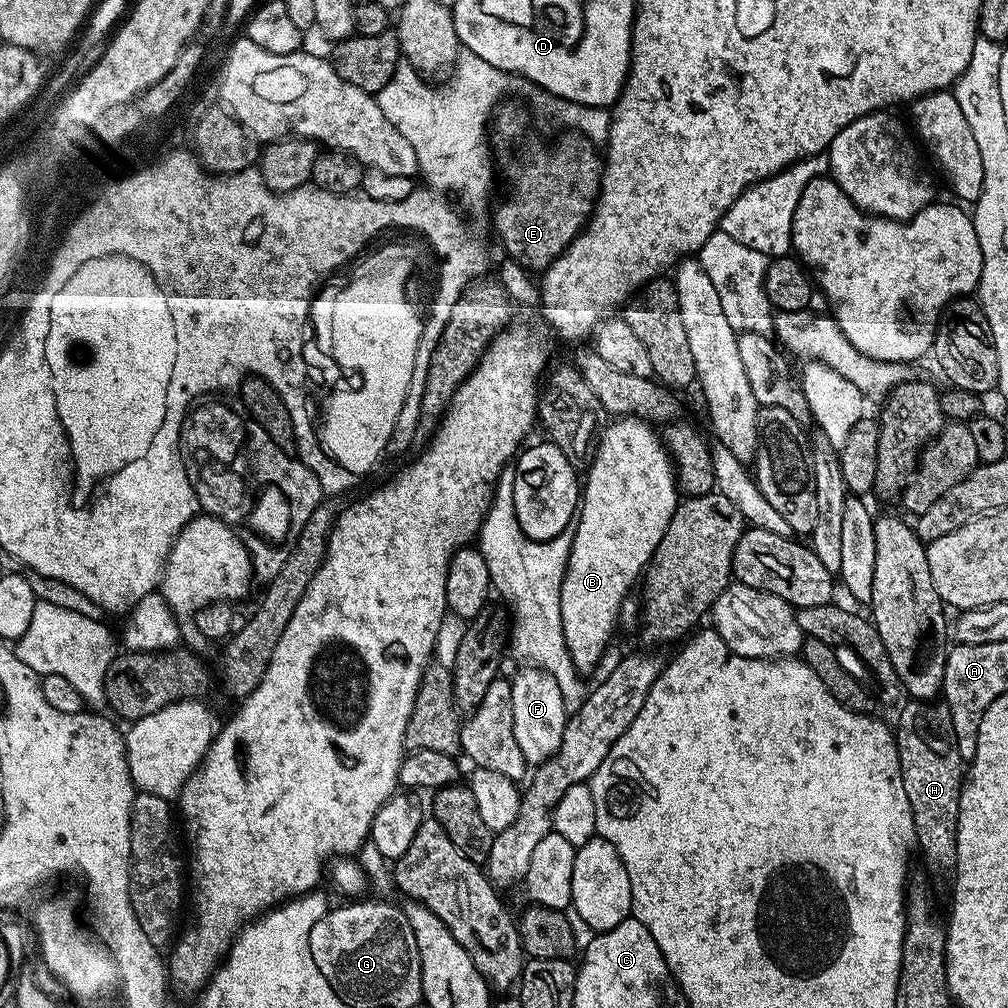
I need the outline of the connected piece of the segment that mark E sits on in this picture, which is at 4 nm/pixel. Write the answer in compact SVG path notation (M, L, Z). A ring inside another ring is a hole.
M504 102L497 107L494 119L490 124L490 152L494 157L497 169L504 171L504 180L508 183L508 193L504 201L496 208L492 220L496 223L496 232L500 235L503 251L512 257L521 268L527 270L543 270L549 268L574 242L578 233L584 231L592 212L596 208L596 200L600 196L600 174L602 156L597 145L575 130L565 131L549 148L536 144L532 137L532 128L528 125L527 107L519 108L516 104Z

